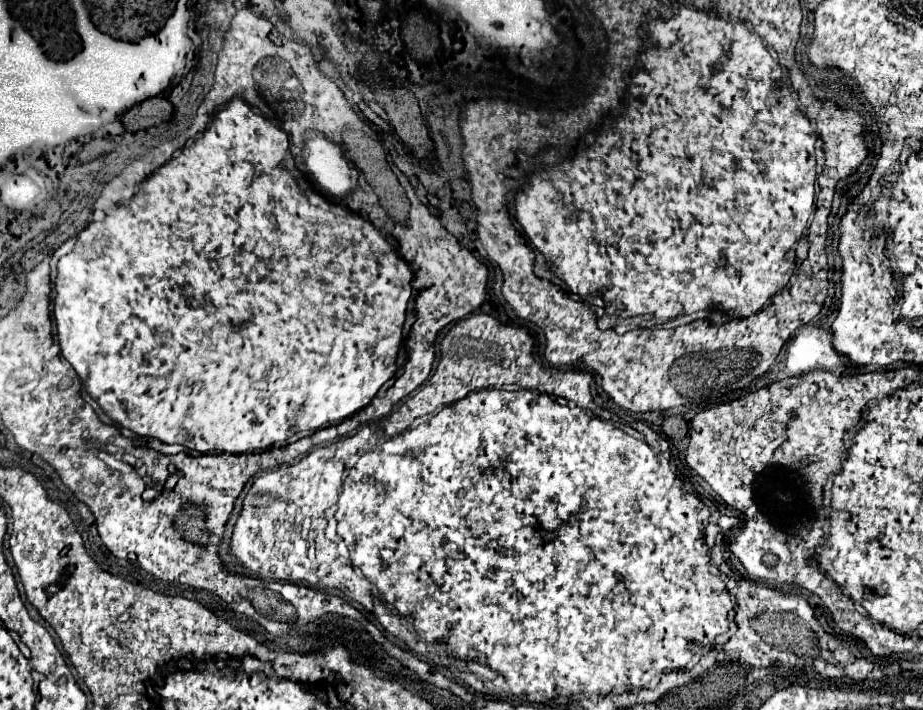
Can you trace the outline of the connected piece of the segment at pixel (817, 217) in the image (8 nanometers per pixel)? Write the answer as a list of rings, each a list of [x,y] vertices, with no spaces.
[[[820,206],[816,209],[813,221],[809,228],[810,232],[817,232],[819,235],[826,235],[828,230],[828,217],[830,212],[821,212],[826,209],[823,206]]]

